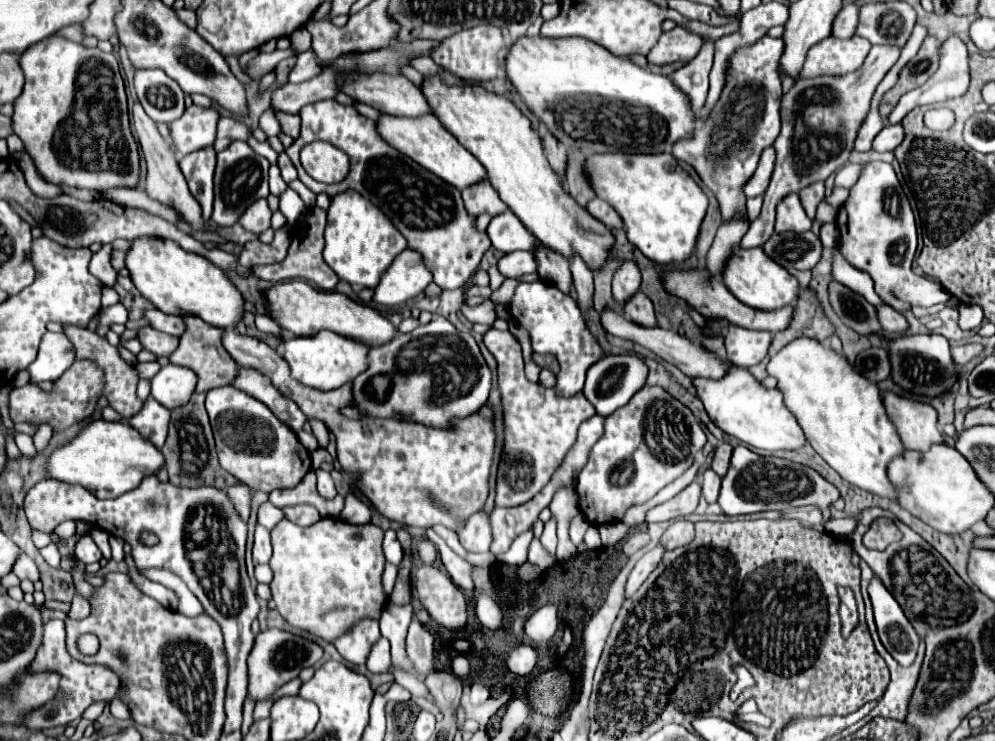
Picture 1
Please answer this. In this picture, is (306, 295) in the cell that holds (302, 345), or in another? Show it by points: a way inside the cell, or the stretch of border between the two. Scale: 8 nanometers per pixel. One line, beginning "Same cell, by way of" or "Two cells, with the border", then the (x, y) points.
Two cells, with the border (290, 336), (315, 336), (322, 330), (331, 330), (336, 332), (336, 334), (340, 334), (340, 336), (345, 336), (357, 342)

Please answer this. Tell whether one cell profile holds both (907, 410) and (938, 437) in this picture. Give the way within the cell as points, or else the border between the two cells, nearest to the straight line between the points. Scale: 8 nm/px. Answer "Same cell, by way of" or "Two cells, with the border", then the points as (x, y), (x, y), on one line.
Same cell, by way of (918, 431)

